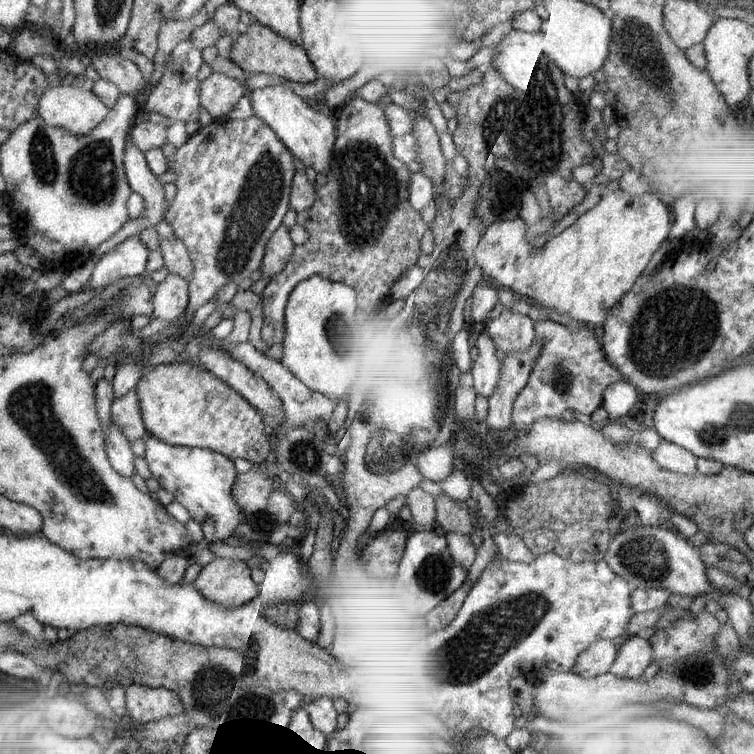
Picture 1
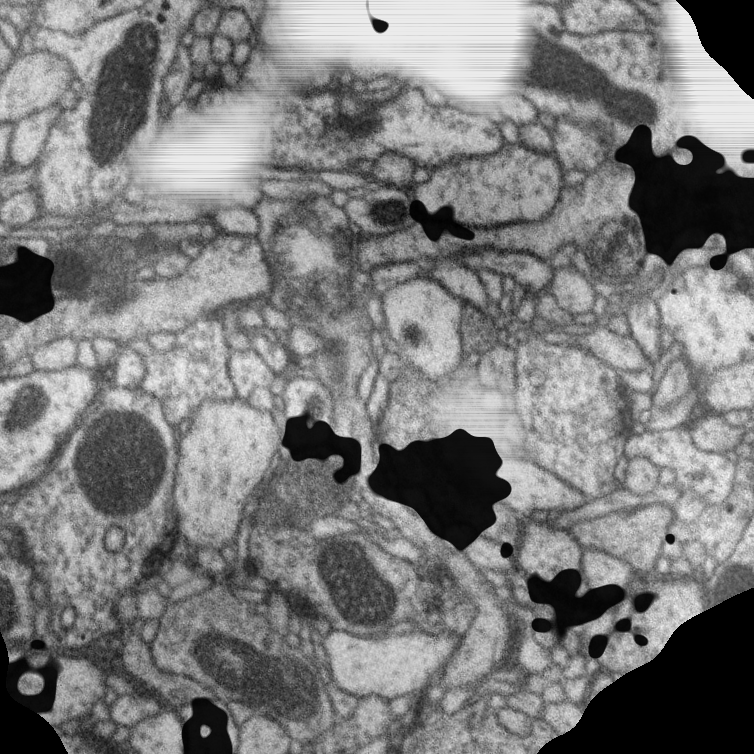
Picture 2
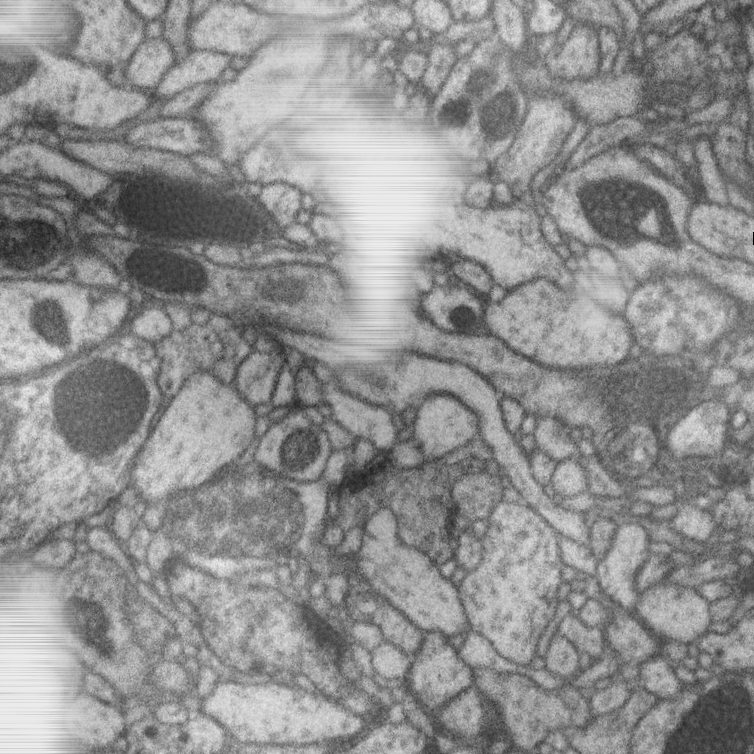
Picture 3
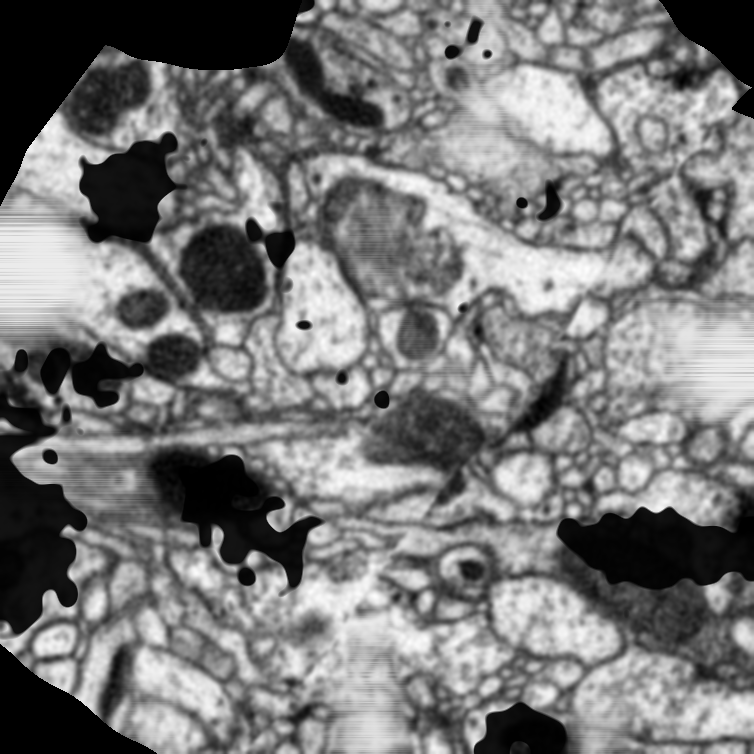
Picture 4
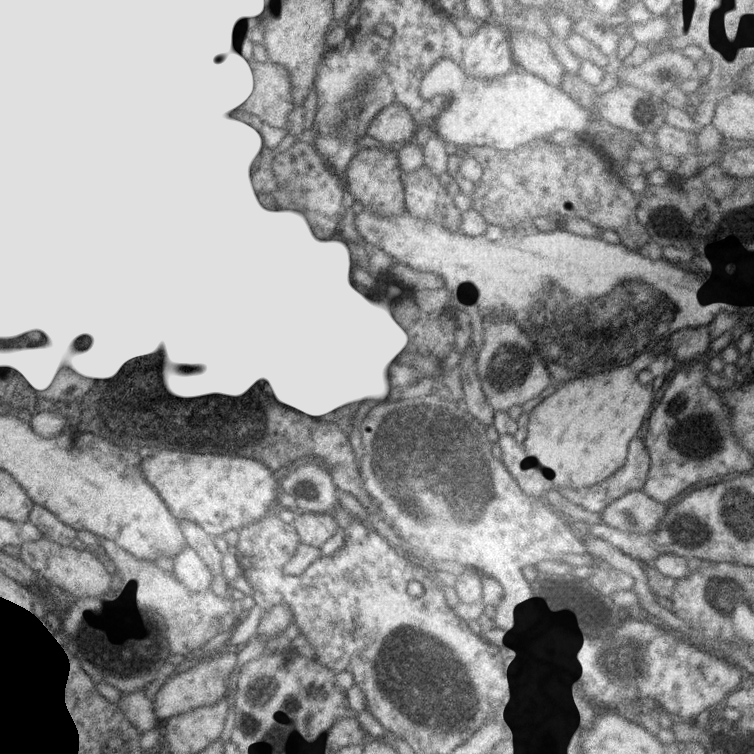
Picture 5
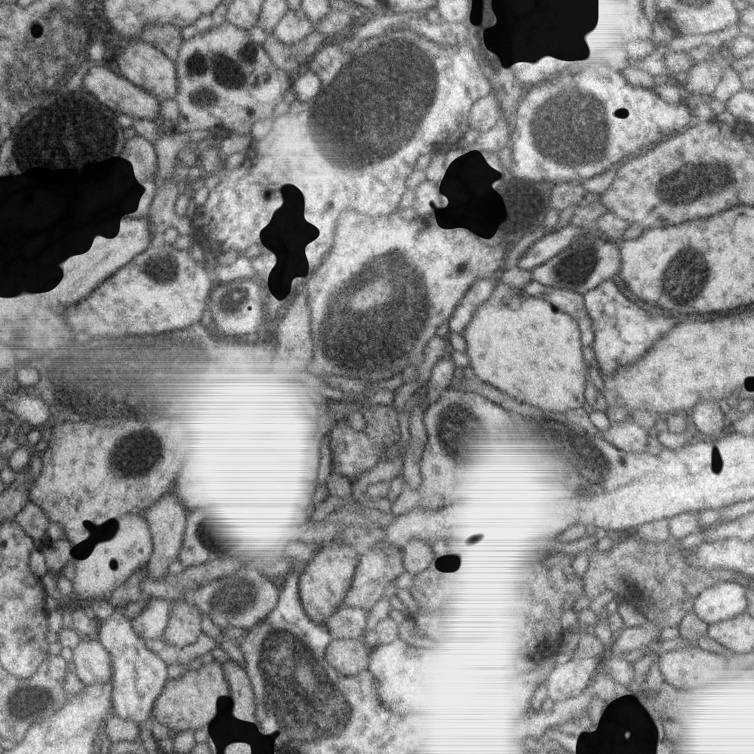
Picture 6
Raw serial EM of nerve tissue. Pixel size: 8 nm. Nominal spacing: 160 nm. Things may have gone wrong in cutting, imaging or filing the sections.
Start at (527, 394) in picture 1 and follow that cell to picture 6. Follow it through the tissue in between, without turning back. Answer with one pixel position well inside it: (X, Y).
(570, 301)

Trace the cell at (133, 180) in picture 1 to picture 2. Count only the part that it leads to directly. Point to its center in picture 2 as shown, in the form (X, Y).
(621, 353)

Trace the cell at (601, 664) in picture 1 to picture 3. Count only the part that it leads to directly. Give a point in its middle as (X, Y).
(198, 66)

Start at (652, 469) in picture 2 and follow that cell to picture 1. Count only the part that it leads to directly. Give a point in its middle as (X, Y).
(221, 93)

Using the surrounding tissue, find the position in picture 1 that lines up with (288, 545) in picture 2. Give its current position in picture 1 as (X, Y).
(562, 179)

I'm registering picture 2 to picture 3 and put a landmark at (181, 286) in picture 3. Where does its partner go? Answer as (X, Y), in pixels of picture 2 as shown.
(139, 311)

